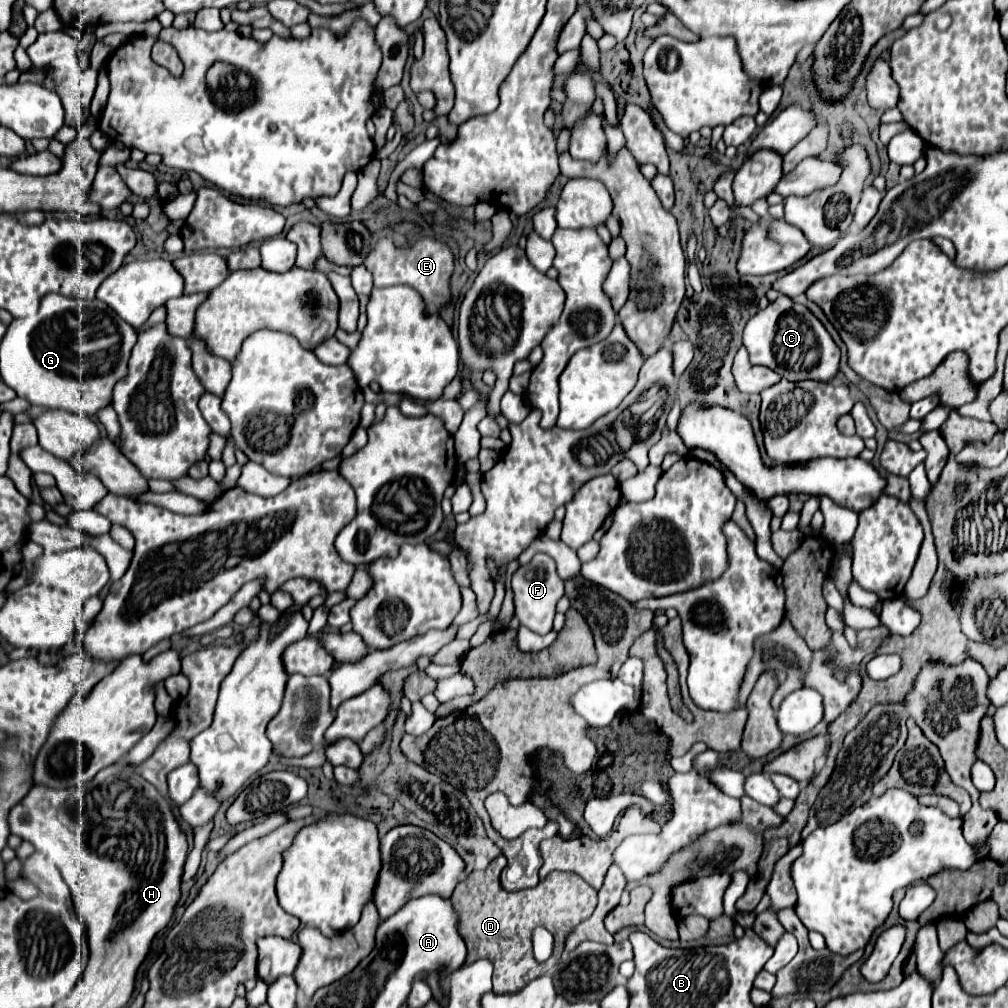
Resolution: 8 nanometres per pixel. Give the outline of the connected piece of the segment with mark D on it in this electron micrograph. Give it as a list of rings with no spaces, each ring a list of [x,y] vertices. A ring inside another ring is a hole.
[[[498,855],[484,871],[472,871],[452,893],[452,903],[460,917],[460,935],[464,937],[466,945],[474,945],[474,949],[468,951],[466,963],[474,963],[478,959],[492,961],[492,991],[500,995],[524,989],[532,979],[544,975],[550,967],[556,965],[556,961],[560,961],[568,933],[594,913],[598,895],[598,891],[590,887],[580,875],[562,871],[550,873],[534,889],[512,893],[500,885],[502,867],[506,867],[506,857]],[[538,925],[546,927],[556,941],[554,953],[546,963],[536,963],[532,955],[532,931]]]

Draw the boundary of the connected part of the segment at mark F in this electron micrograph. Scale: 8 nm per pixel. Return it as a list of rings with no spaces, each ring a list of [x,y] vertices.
[[[546,553],[534,555],[530,563],[518,567],[518,571],[510,579],[510,585],[514,591],[514,605],[516,605],[518,621],[538,635],[546,635],[548,631],[552,631],[556,603],[564,595],[564,581],[560,579],[560,575],[556,571],[554,559],[548,557]]]

